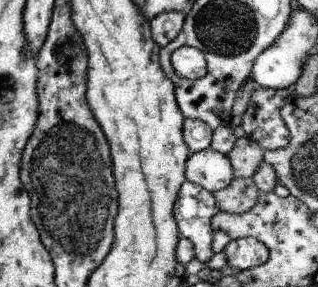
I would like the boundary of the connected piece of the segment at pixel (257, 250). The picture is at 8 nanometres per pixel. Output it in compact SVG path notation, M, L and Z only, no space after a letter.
M252 237L231 240L224 248L228 266L245 271L263 265L270 258L270 249Z

